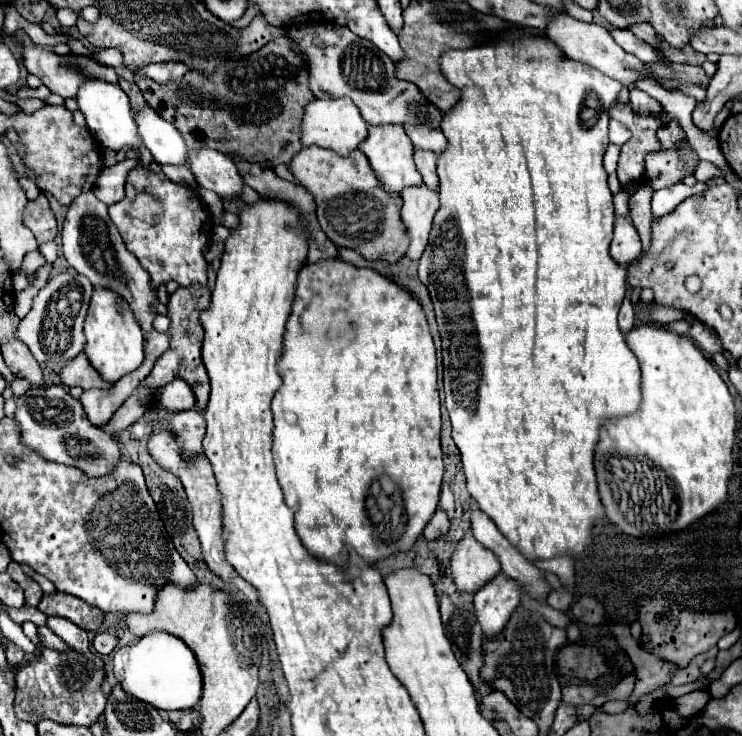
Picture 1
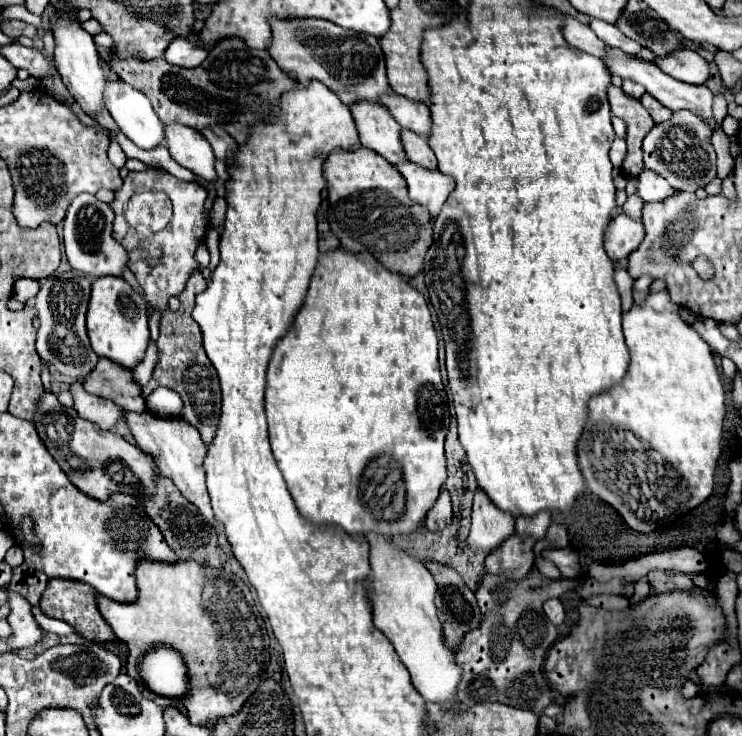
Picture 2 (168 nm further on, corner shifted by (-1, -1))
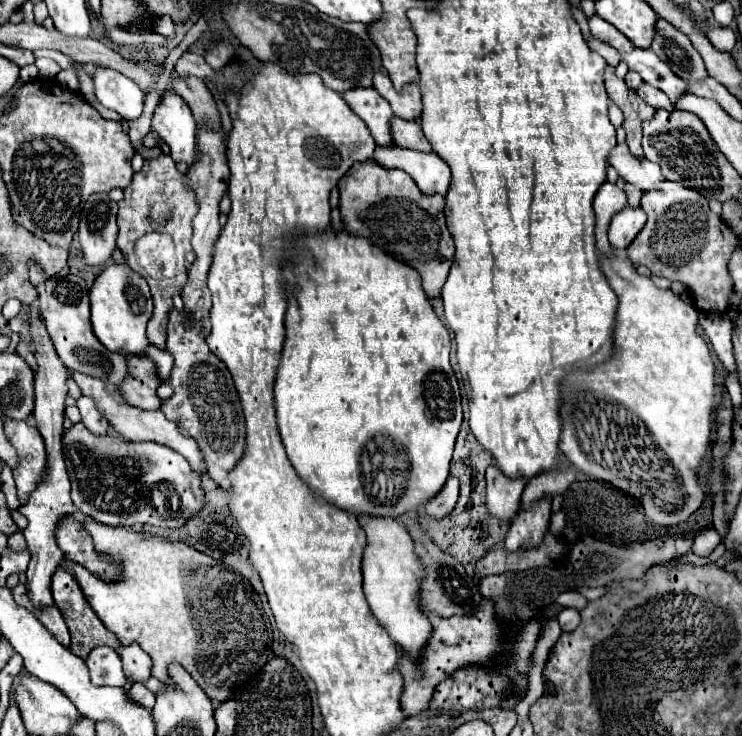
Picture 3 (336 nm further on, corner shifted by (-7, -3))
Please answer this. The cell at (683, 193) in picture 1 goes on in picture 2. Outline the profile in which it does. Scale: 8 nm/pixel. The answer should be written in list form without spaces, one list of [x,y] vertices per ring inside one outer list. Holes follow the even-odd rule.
[[[642,170],[642,174],[638,174],[638,180],[638,196],[644,202],[662,202],[676,194],[676,190],[656,172]]]

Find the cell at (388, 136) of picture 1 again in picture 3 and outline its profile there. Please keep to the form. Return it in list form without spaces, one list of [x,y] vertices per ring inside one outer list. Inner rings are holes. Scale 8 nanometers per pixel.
[[[352,88],[352,92],[342,94],[342,98],[366,122],[376,144],[380,144],[380,146],[392,144],[390,118],[394,112],[388,106],[388,102],[374,88]]]

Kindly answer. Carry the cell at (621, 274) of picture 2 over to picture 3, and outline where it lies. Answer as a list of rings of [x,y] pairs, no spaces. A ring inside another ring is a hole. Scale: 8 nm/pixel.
[[[604,182],[594,196],[594,214],[596,214],[596,248],[600,254],[612,254],[612,246],[608,242],[608,224],[612,216],[626,206],[626,194],[610,182]]]

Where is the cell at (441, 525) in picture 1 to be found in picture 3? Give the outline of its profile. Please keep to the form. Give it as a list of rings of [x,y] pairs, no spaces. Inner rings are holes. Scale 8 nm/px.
[[[450,474],[442,492],[426,502],[426,512],[432,518],[444,518],[452,512],[456,500],[458,500],[458,480],[456,480],[456,476]]]

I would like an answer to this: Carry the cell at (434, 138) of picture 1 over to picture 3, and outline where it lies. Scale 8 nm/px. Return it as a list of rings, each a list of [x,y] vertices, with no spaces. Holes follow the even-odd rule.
[[[376,72],[374,88],[390,102],[390,106],[398,118],[406,118],[406,120],[420,118],[422,96],[420,96],[420,88],[416,82],[406,84],[402,90],[396,90],[384,72]]]

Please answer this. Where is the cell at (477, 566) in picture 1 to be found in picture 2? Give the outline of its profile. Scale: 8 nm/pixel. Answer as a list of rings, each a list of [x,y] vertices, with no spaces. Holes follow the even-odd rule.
[[[478,490],[474,496],[472,526],[466,540],[468,548],[472,552],[490,554],[512,534],[514,534],[514,518],[492,506],[488,496],[482,490]]]

